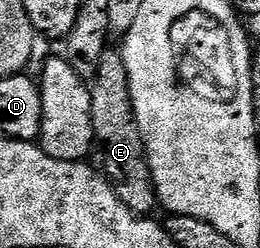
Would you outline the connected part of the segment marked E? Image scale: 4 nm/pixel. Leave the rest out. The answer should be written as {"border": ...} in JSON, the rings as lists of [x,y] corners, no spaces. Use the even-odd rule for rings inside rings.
{"border":[[[106,49],[103,53],[103,57],[99,61],[99,69],[91,80],[89,92],[91,93],[91,121],[93,122],[92,166],[96,168],[101,178],[108,181],[115,197],[119,197],[119,201],[123,201],[123,205],[127,205],[127,209],[131,209],[131,213],[142,217],[152,216],[153,210],[158,210],[159,207],[157,186],[153,183],[153,174],[145,156],[145,142],[139,133],[139,125],[131,101],[131,89],[127,81],[127,65],[121,58],[120,50]]]}

